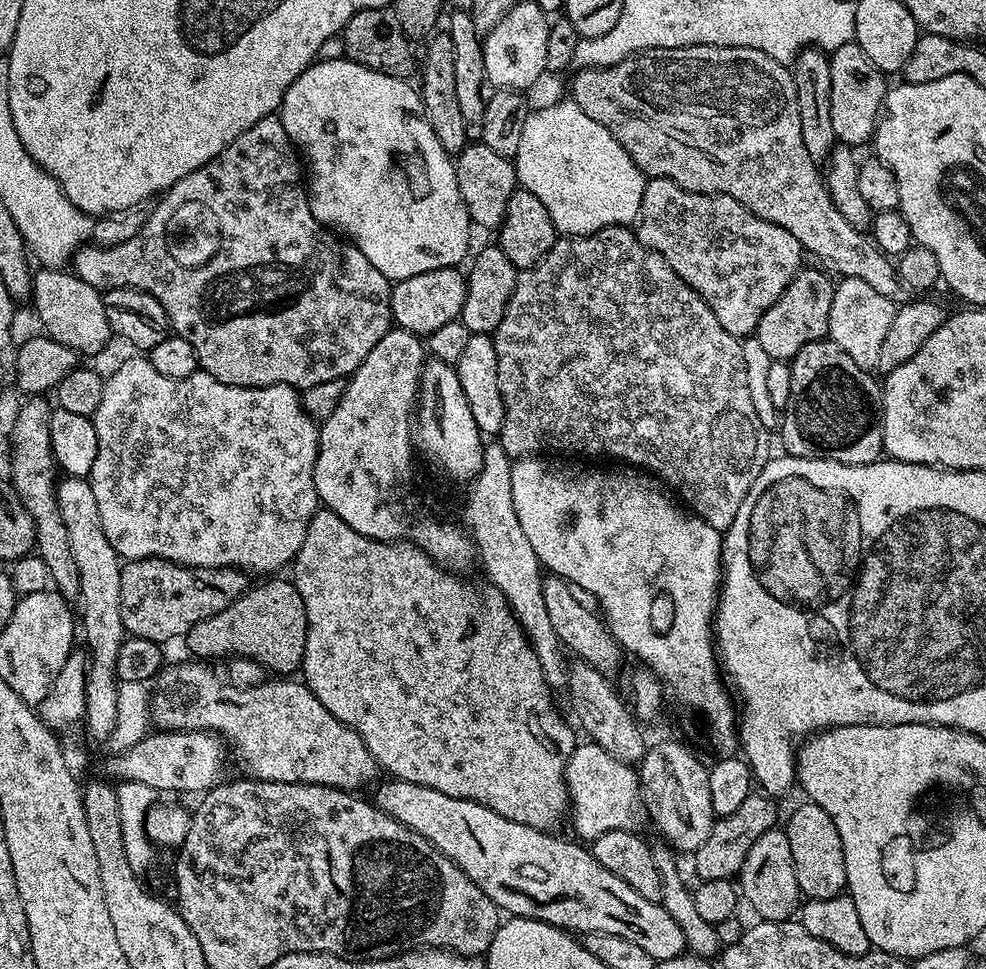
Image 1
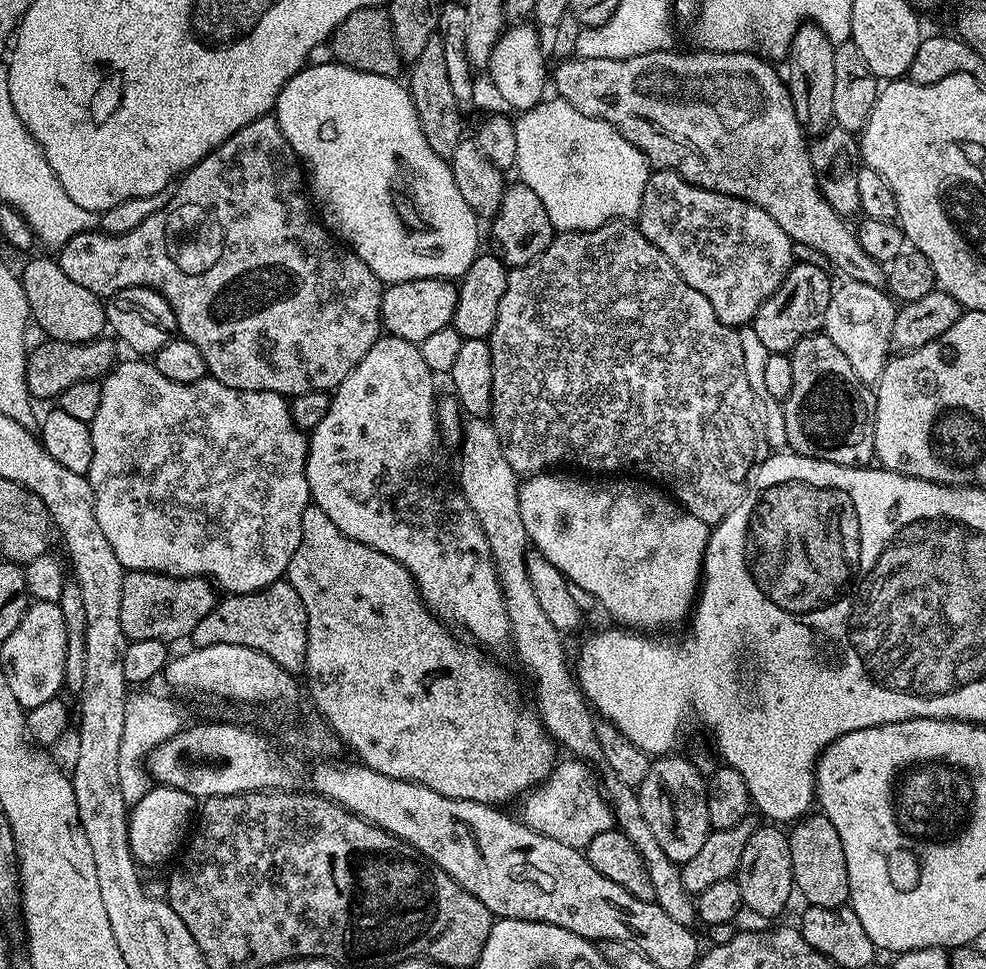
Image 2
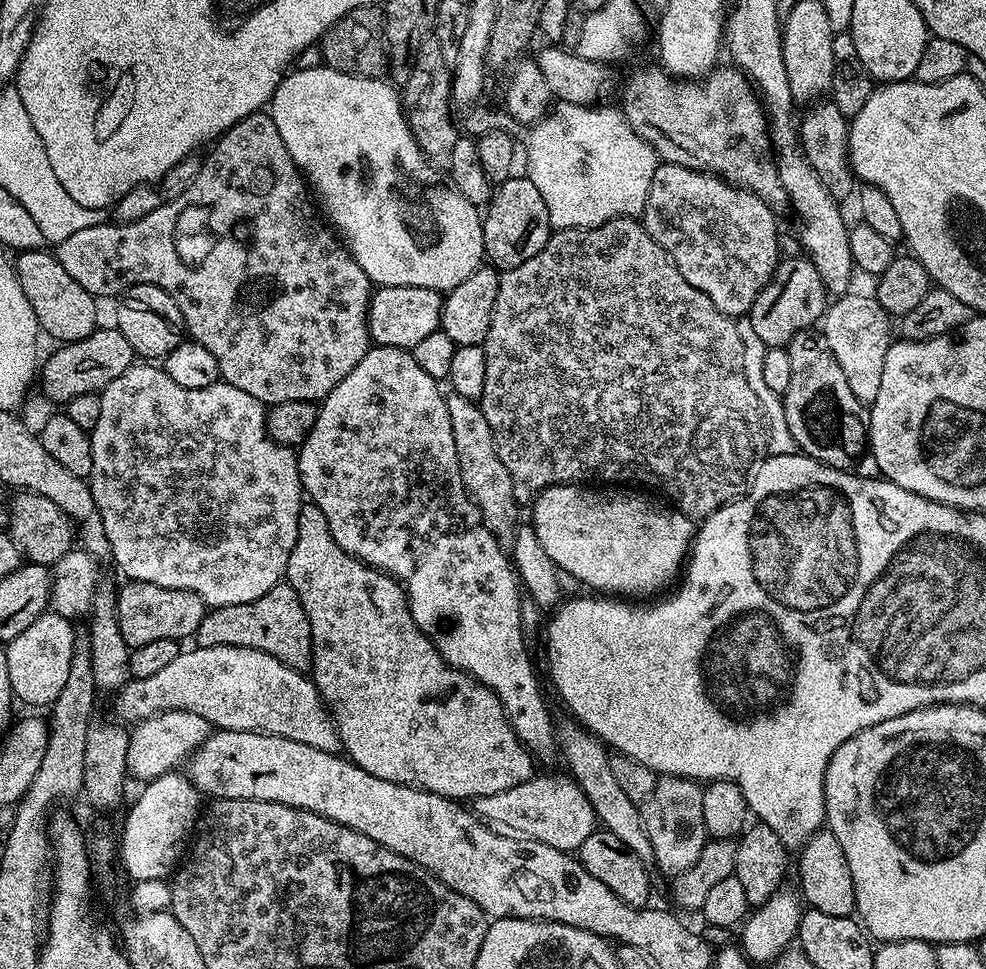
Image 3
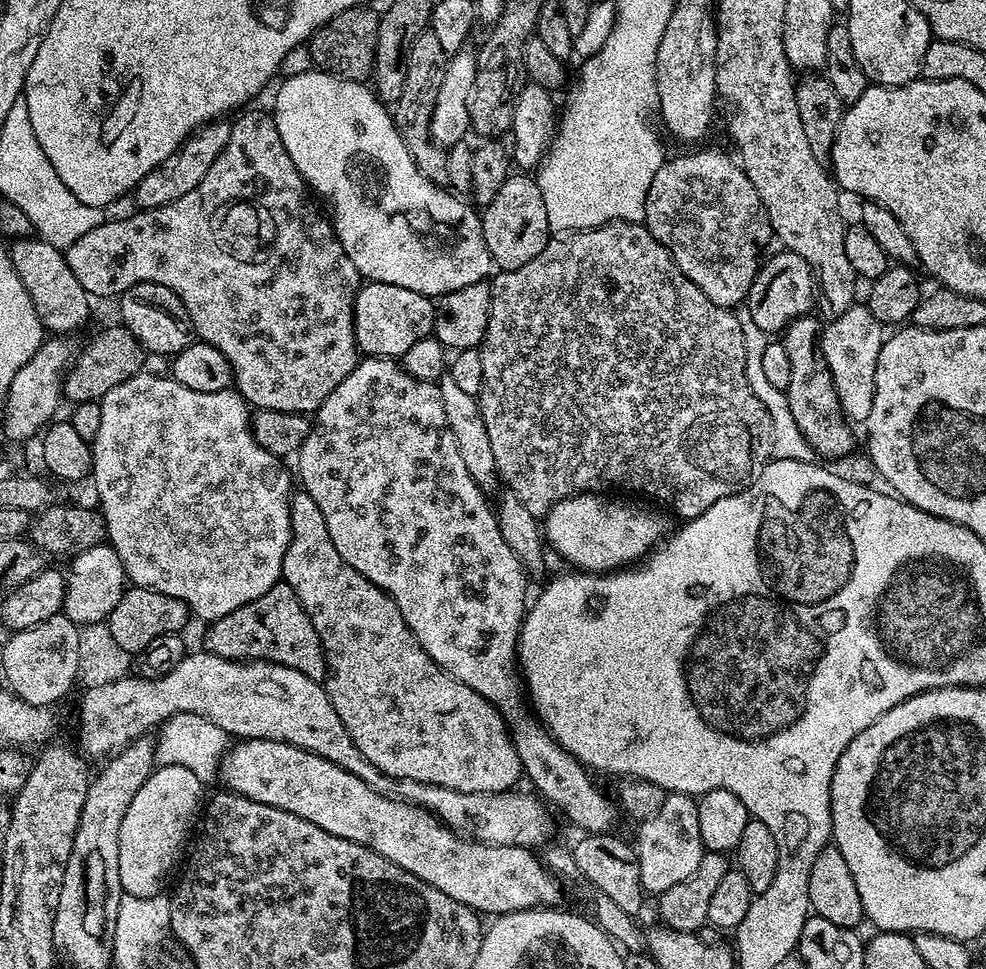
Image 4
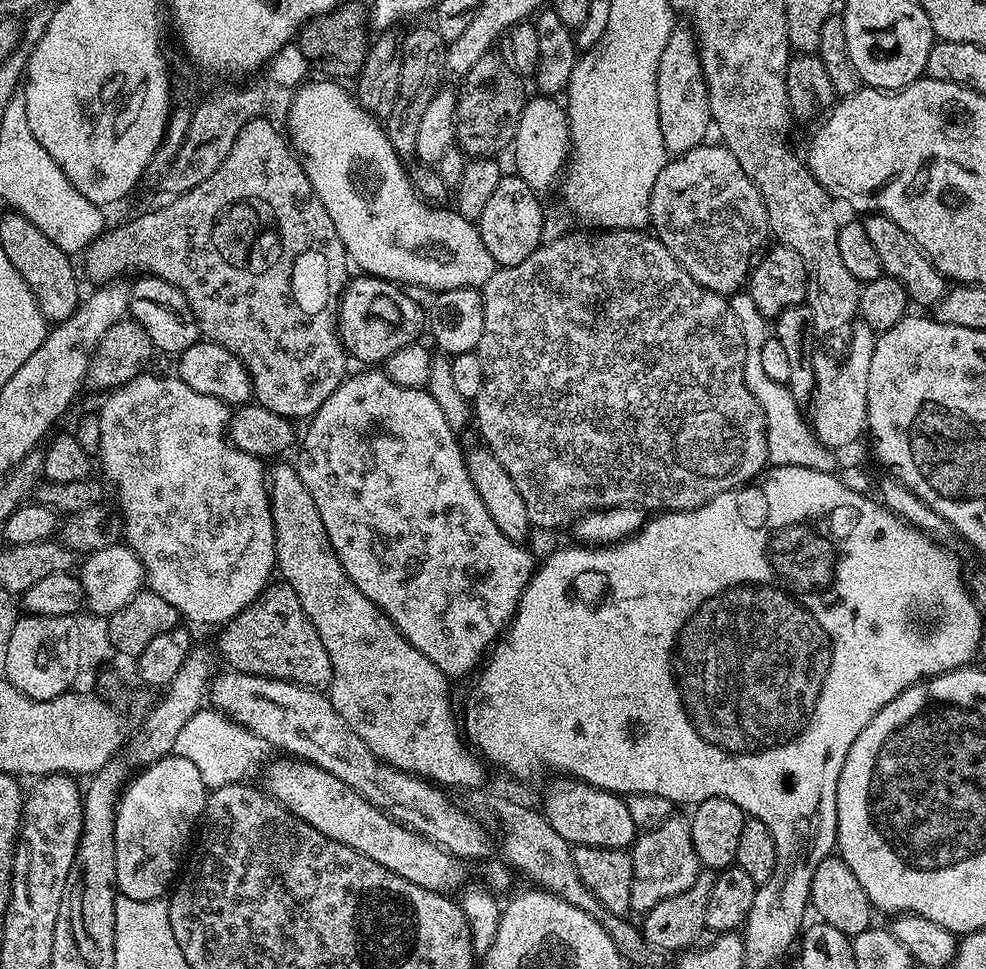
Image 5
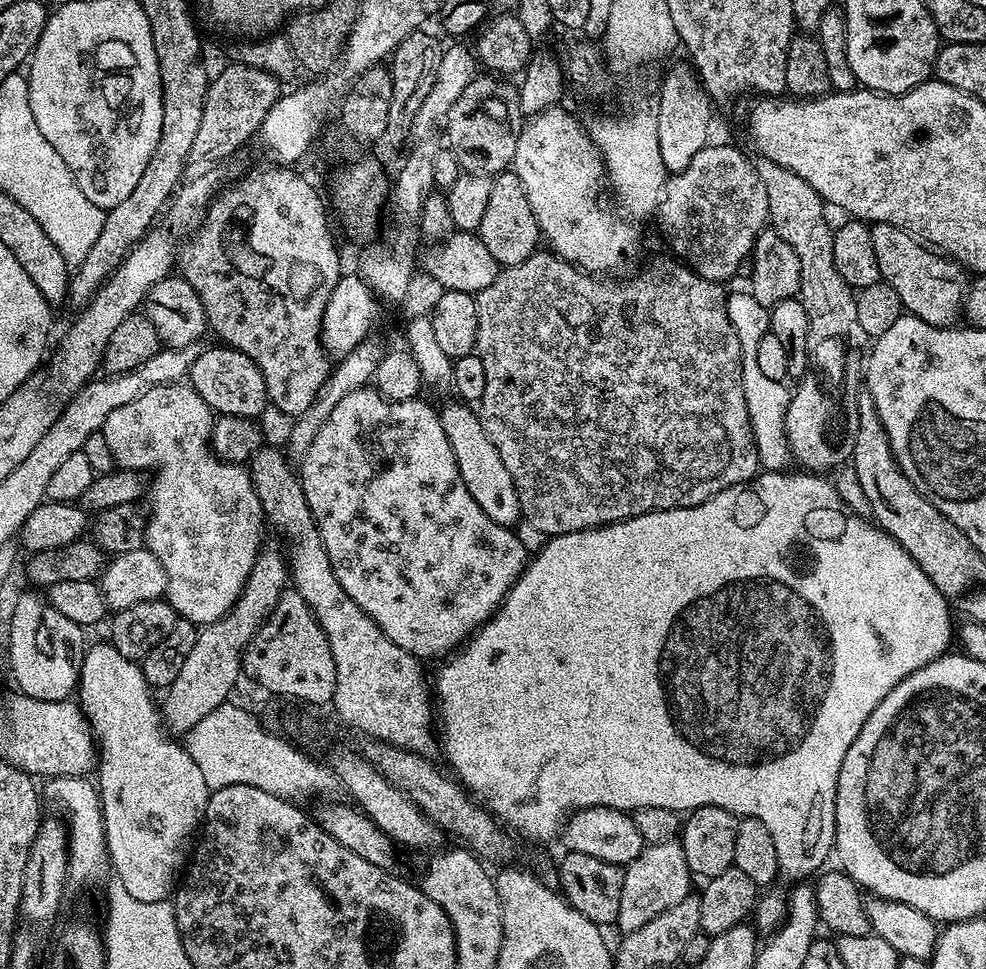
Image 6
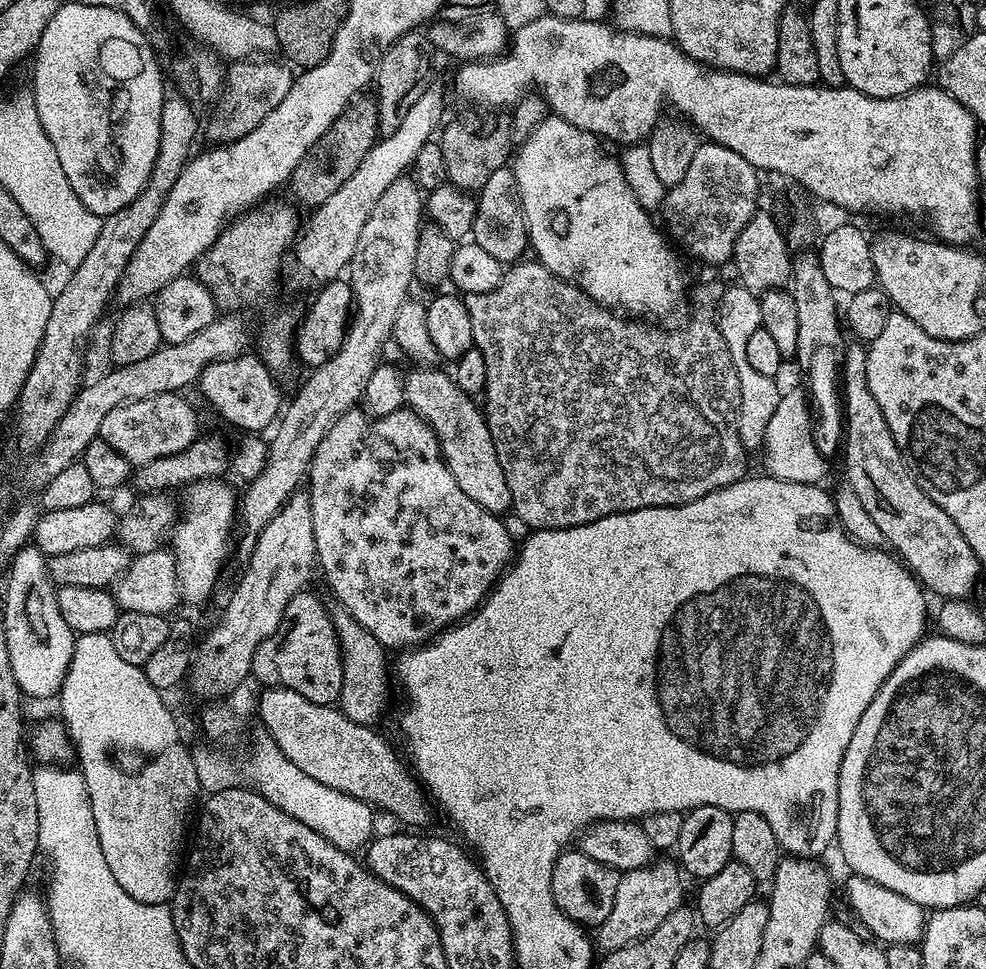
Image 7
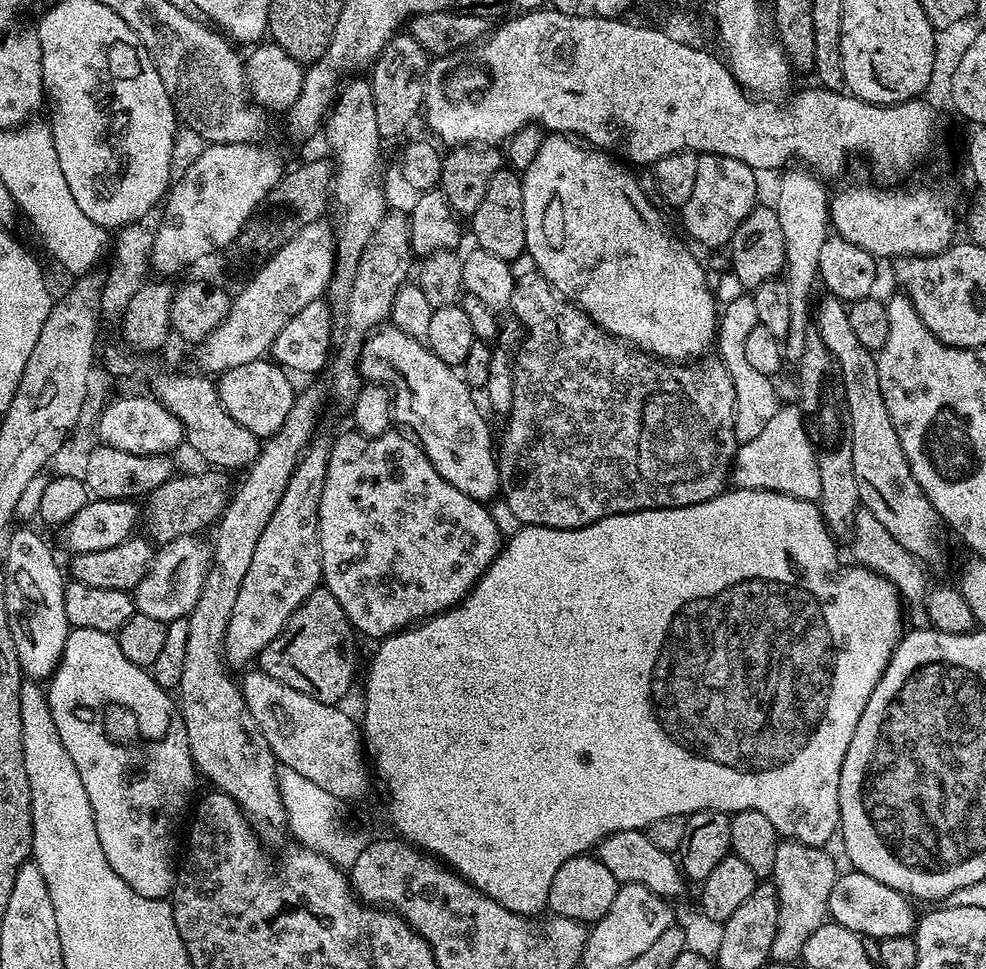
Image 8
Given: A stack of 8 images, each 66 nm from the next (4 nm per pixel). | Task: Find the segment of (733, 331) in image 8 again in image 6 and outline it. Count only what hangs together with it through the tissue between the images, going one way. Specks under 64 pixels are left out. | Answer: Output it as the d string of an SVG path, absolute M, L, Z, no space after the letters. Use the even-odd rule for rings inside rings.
M732 290L728 292L726 314L738 334L740 361L742 362L742 386L746 394L746 406L750 414L752 433L756 439L760 467L769 472L783 472L790 464L788 439L784 429L790 388L787 388L789 386L787 383L774 378L766 378L766 374L762 374L762 369L758 367L758 350L756 349L758 342L762 342L765 332L768 331L769 311L769 308L762 306L762 302L758 302L758 298L752 296L751 291L734 292Z

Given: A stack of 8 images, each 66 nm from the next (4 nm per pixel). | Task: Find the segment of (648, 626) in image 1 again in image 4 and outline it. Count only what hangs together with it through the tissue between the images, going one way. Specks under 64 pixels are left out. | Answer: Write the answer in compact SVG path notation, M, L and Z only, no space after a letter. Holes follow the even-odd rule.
M595 492L565 496L563 500L557 500L543 517L542 531L551 551L553 548L558 555L565 556L573 569L601 574L614 572L643 560L665 539L669 531L668 520L655 503L640 498L608 499L612 498Z

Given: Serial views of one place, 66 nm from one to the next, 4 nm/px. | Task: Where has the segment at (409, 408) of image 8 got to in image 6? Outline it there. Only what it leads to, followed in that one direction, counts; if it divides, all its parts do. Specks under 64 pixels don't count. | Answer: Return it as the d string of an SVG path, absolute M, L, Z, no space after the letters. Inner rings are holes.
M455 402L439 409L442 430L446 430L446 438L450 438L450 450L454 450L454 458L458 462L458 470L462 474L462 482L466 482L466 490L470 490L470 498L486 510L494 522L503 528L512 528L521 523L518 490L514 486L514 478L510 478L510 470L506 470L506 462L494 450L494 442L486 435L479 415L472 412L467 403Z

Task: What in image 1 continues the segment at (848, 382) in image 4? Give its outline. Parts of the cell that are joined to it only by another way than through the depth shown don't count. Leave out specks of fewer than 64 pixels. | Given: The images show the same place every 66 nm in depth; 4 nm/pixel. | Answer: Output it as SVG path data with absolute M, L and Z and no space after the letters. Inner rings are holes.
M843 277L834 287L834 302L830 306L830 326L827 339L833 340L858 366L875 369L878 353L886 333L890 331L890 322L894 322L897 305L886 294L878 294L862 278Z

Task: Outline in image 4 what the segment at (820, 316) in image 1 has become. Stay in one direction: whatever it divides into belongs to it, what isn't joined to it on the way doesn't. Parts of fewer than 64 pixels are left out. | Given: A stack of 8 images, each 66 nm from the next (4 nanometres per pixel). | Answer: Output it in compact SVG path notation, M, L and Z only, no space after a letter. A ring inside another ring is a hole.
M780 250L777 256L772 256L769 260L767 257L761 263L760 270L756 273L754 282L748 291L746 306L758 330L769 334L775 334L775 332L780 334L799 316L807 316L813 311L812 299L815 301L817 296L816 278L806 258L787 250Z

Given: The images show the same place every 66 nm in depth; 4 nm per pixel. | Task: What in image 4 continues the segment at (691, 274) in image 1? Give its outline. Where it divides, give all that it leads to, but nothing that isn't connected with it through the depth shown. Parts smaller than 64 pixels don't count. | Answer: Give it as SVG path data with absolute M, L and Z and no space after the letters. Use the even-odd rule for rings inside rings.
M692 152L689 156L665 159L658 174L654 174L654 182L650 182L642 223L662 246L666 246L682 274L686 274L710 302L735 309L747 301L748 291L762 263L760 251L767 246L768 239L773 239L774 233L768 224L762 198L758 198L758 190L754 190L754 182L750 182L743 167L729 156L724 152Z

